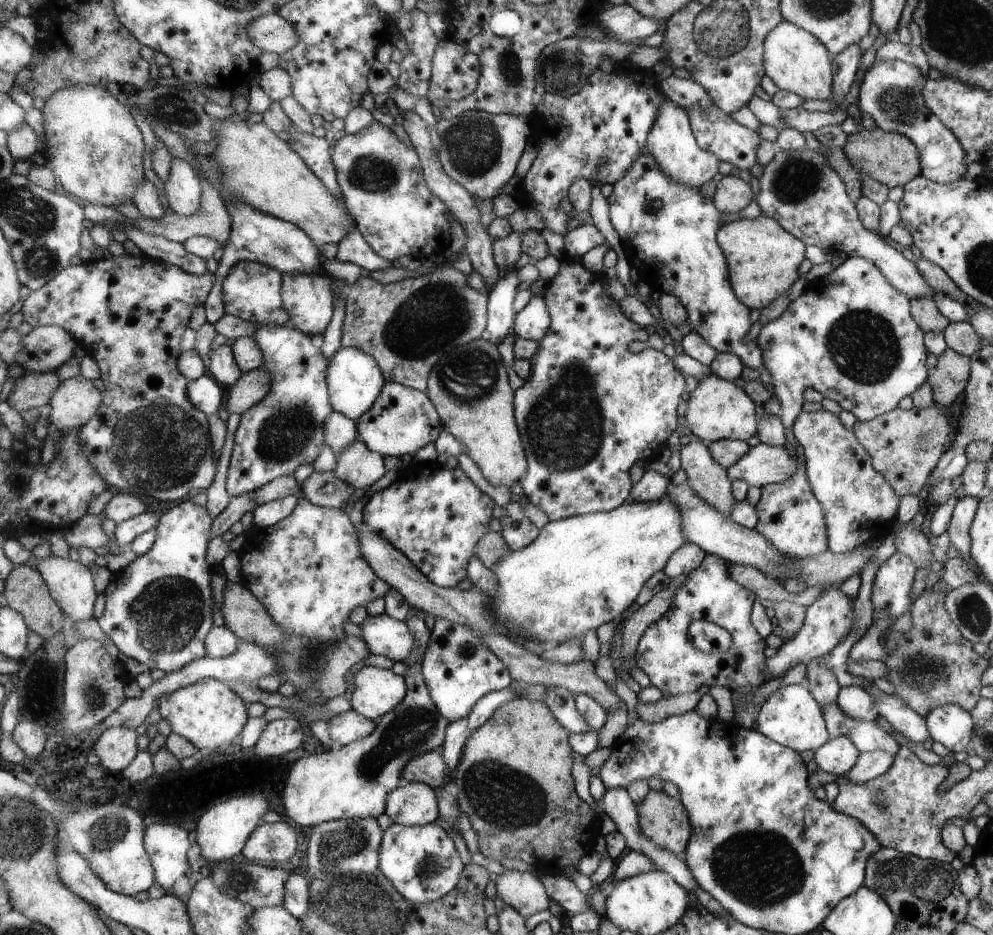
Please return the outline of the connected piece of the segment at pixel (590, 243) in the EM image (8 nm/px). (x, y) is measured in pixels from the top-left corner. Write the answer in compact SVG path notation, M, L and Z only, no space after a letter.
M582 224L564 234L564 255L572 260L580 260L588 250L606 244L606 238L602 240L602 234L592 224Z

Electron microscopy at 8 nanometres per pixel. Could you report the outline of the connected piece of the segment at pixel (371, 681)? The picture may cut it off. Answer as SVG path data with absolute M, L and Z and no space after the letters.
M363 666L351 680L355 688L351 709L375 723L398 707L408 692L405 678L392 669Z

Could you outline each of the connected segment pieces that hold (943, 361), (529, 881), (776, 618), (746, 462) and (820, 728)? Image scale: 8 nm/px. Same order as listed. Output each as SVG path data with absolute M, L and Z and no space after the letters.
M950 347L937 358L936 366L930 369L927 383L932 388L934 403L950 407L964 393L968 384L971 359Z
M505 869L498 875L495 884L498 898L525 919L550 906L547 888L536 878L536 874Z
M763 600L762 604L770 611L775 625L786 631L787 638L783 639L784 643L788 644L792 638L796 638L796 634L802 628L806 607L789 601Z
M760 442L748 454L727 468L731 481L744 480L749 486L786 482L796 474L800 464L791 447L770 446Z
M803 684L784 686L773 692L763 702L753 729L762 732L768 740L776 741L776 744L792 748L796 752L818 750L831 739L824 720L823 707L812 696L811 689Z

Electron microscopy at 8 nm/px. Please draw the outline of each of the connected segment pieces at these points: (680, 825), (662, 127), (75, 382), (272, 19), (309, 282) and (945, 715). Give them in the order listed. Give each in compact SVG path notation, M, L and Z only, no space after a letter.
M650 789L636 810L638 828L646 838L674 854L684 853L694 833L682 801L669 796L664 790Z
M671 101L660 106L655 126L652 126L645 146L648 152L655 157L656 164L664 170L666 176L672 176L672 180L684 186L690 186L690 188L700 188L704 182L716 176L718 166L720 166L719 157L699 144L694 129L691 127L687 110Z
M78 374L76 378L60 381L60 384L54 390L49 402L49 422L54 424L60 432L68 432L68 430L83 427L99 411L104 402L104 391L96 388L96 384L93 382L94 380L86 379L82 374Z
M277 12L264 14L248 24L248 36L252 42L261 50L284 54L292 50L299 39L299 33L295 26Z
M306 272L283 274L283 304L287 308L288 316L291 317L290 322L300 332L323 335L328 328L332 314L334 314L332 281L328 275L322 276L318 272L314 272L314 274L306 274Z
M956 704L934 708L924 718L933 742L940 742L950 753L967 751L974 734L971 714Z

